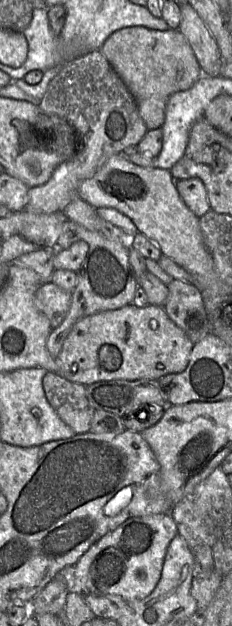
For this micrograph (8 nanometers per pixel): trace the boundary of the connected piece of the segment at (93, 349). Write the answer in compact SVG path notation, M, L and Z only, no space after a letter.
M129 304L118 309L88 315L78 320L66 337L55 360L62 370L64 378L85 386L113 379L159 380L168 373L184 371L189 363L192 348L192 341L170 319L162 306L148 304L144 307L136 307Z

